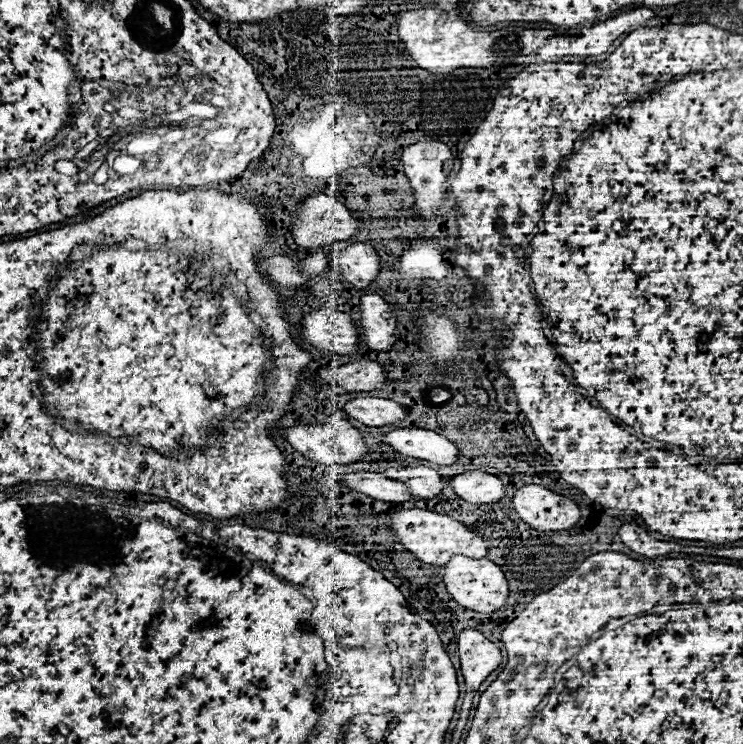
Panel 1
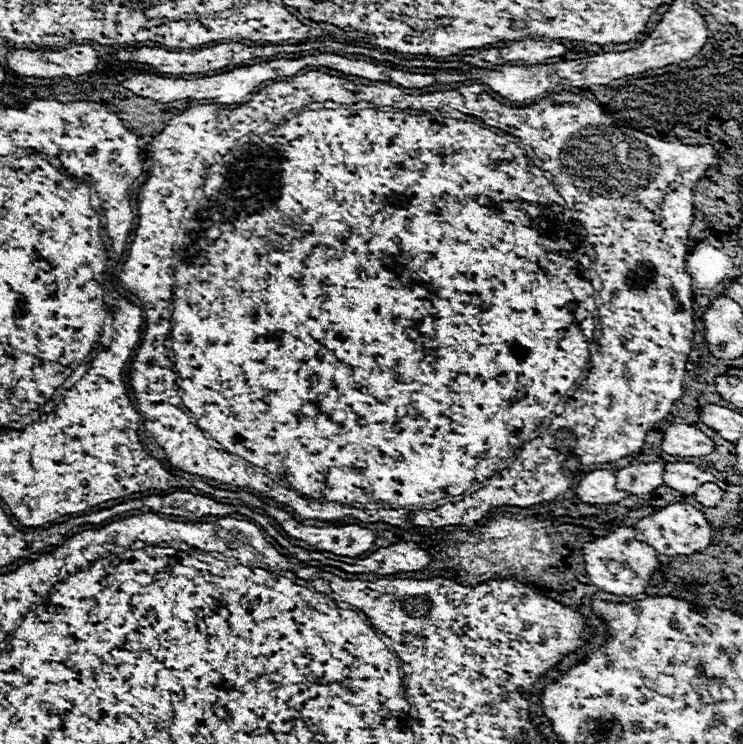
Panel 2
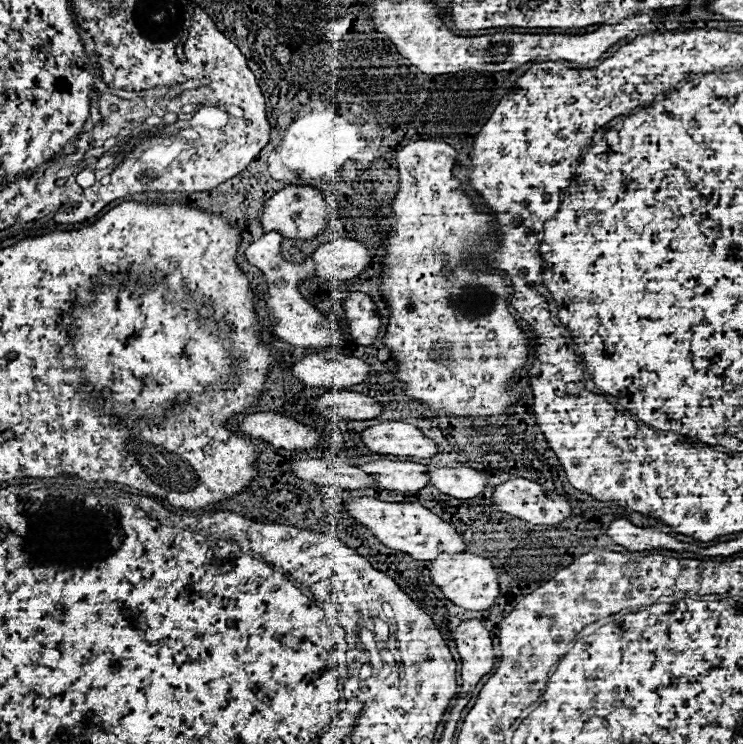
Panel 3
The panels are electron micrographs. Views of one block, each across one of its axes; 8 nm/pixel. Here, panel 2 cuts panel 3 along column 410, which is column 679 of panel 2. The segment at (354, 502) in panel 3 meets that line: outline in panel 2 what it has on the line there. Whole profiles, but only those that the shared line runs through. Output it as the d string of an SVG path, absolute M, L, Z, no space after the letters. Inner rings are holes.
M670 504L656 514L642 518L634 530L638 540L664 556L690 556L702 552L712 542L712 526L706 520L706 514L696 510L692 504Z

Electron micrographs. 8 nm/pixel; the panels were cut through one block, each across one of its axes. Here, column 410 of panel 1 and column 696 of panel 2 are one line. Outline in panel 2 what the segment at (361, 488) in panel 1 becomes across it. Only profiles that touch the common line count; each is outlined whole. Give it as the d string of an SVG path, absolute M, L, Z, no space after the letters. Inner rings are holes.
M712 482L704 484L704 486L698 490L698 494L694 494L694 498L696 498L702 506L706 506L706 508L714 508L714 506L722 500L722 496L724 496L724 492L722 492L716 484L712 484Z

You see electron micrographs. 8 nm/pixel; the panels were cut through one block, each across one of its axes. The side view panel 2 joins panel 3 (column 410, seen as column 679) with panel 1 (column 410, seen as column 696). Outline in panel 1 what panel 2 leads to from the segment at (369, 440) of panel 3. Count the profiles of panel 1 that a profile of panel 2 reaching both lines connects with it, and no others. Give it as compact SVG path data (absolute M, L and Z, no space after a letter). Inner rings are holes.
M424 428L392 430L390 434L384 436L384 442L390 444L400 454L428 460L428 462L442 464L442 466L456 464L460 456L460 450L454 442L450 442L448 438L432 430L424 430Z

